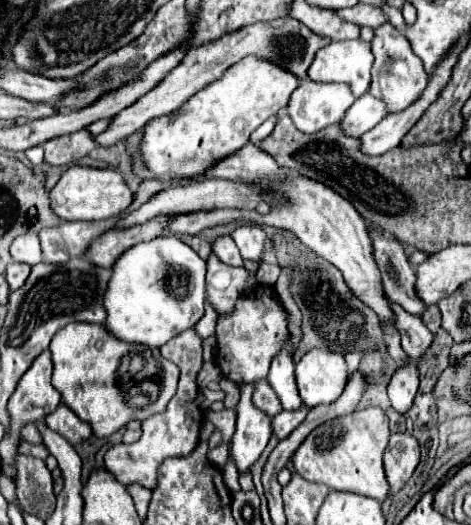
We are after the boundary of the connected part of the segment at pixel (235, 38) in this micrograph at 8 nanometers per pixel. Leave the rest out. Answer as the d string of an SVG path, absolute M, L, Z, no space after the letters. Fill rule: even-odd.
M290 16L288 18L276 18L272 22L258 22L258 24L252 24L252 26L244 26L242 30L236 30L232 34L224 34L218 40L204 42L204 44L196 46L194 50L188 50L184 60L156 88L152 88L148 94L138 98L132 106L124 108L120 114L116 114L112 126L106 132L98 134L96 140L102 146L114 146L116 142L124 140L128 134L140 130L150 118L174 112L180 104L184 104L186 98L190 98L192 94L196 94L206 84L210 84L216 78L220 78L220 74L226 68L230 68L232 64L240 62L246 56L256 56L256 58L268 60L268 62L288 70L298 80L304 80L306 72L308 72L308 68L310 68L310 64L312 64L312 60L316 56L316 52L320 48L328 46L328 44L330 44L328 38L316 36L302 22L292 20Z

